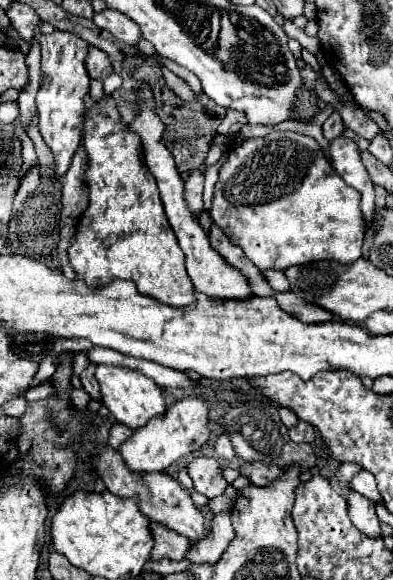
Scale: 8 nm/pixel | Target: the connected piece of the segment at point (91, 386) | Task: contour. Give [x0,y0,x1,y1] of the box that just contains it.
[80,363,100,399]

